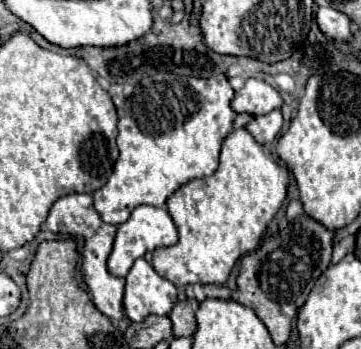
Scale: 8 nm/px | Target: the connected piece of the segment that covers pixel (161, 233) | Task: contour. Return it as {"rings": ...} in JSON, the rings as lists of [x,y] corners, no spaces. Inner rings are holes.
{"rings":[[[140,205],[132,211],[132,215],[126,223],[118,225],[114,247],[112,247],[112,253],[108,257],[108,271],[116,277],[126,277],[132,263],[138,257],[144,257],[146,251],[154,251],[154,249],[160,249],[160,247],[170,247],[170,245],[176,245],[176,241],[178,241],[178,231],[176,231],[176,225],[174,225],[168,209],[166,207]]]}

